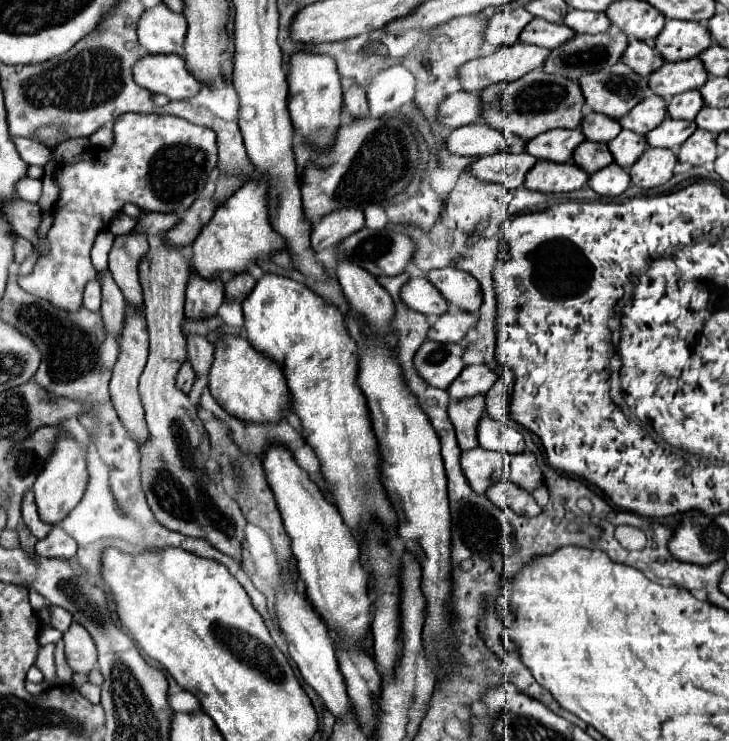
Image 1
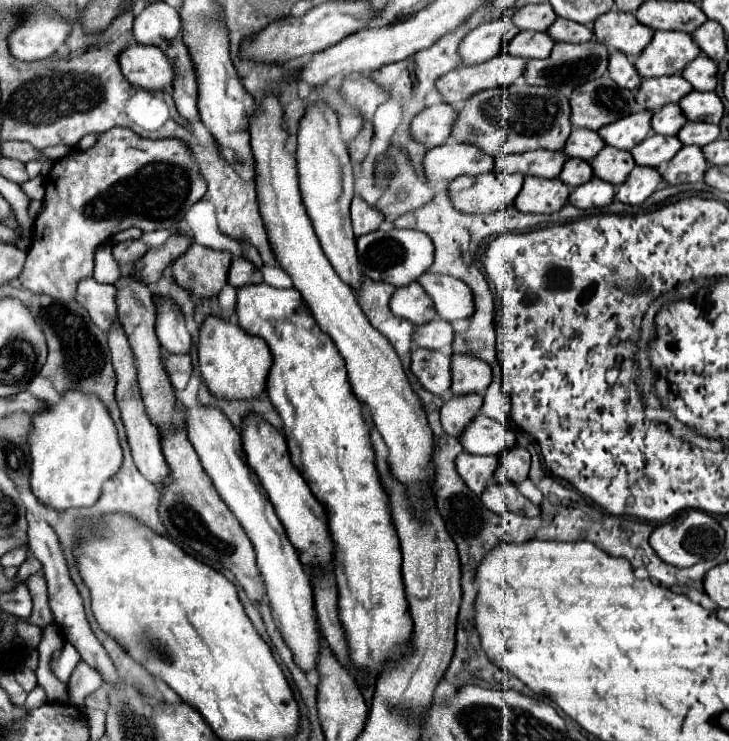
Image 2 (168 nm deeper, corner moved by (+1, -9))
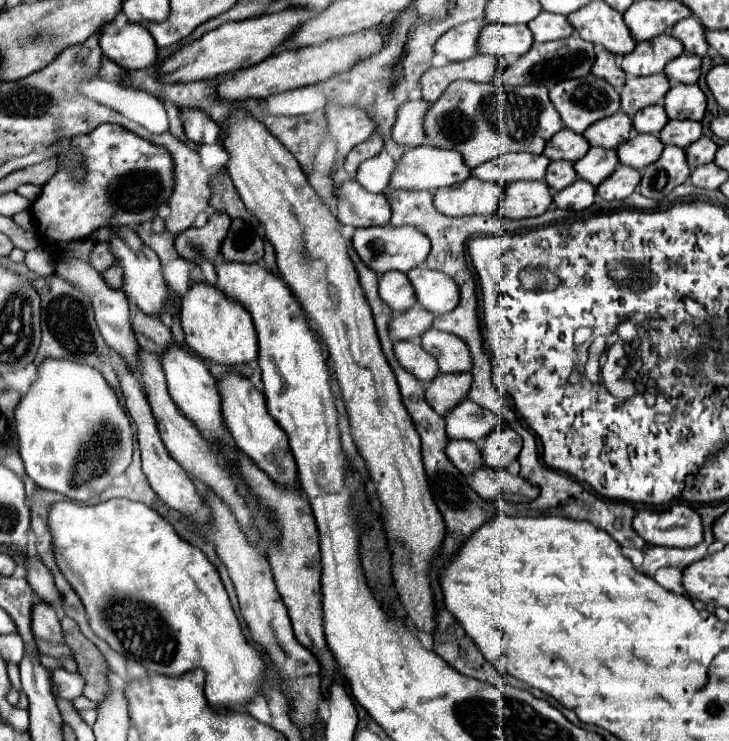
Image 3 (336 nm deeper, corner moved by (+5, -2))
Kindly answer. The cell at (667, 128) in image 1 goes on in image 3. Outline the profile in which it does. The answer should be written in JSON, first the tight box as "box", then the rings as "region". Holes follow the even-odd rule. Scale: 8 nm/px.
{"box":[616,134,664,170],"region":[[[636,134],[630,140],[626,140],[626,144],[620,144],[616,152],[618,152],[620,164],[626,164],[636,170],[644,170],[654,160],[658,160],[662,150],[664,150],[664,144],[658,140],[658,136]]]}

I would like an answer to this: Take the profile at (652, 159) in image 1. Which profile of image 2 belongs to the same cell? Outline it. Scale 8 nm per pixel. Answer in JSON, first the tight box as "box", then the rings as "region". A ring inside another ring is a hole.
{"box":[616,167,662,205],"region":[[[634,167],[628,179],[616,189],[616,199],[626,205],[640,205],[656,191],[658,185],[662,185],[658,169]]]}

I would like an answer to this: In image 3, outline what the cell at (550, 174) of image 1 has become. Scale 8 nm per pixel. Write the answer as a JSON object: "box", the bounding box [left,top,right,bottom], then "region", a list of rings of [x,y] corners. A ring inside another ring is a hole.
{"box":[498,180,552,218],"region":[[[518,180],[508,184],[506,198],[500,202],[498,216],[528,218],[540,216],[552,206],[552,192],[546,180]]]}

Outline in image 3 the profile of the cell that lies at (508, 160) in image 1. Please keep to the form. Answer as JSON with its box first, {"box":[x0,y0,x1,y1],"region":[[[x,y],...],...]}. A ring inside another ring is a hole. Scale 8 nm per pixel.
{"box":[434,178,504,216],"region":[[[466,178],[462,184],[438,188],[434,194],[434,206],[446,216],[468,214],[492,214],[498,210],[504,186],[498,182]]]}

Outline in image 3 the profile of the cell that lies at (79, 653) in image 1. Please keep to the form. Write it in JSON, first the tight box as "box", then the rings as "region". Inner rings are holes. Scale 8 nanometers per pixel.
{"box":[52,668,86,700],"region":[[[64,668],[60,670],[54,670],[52,672],[52,680],[54,680],[54,690],[60,698],[66,698],[66,700],[74,700],[82,694],[84,686],[86,686],[86,680],[80,672],[68,672]]]}

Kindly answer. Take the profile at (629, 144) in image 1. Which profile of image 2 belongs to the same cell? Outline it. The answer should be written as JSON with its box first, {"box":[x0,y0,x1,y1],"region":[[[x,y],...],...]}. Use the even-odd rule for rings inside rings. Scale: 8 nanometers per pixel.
{"box":[592,147,634,187],"region":[[[604,147],[592,161],[594,177],[612,183],[614,187],[622,185],[628,177],[628,173],[634,169],[634,159],[628,151],[620,151],[616,147]]]}

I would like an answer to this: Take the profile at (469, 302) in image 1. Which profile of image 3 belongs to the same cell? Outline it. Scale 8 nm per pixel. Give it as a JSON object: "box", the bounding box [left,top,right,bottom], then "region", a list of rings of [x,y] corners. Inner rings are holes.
{"box":[408,264,458,314],"region":[[[426,264],[416,266],[408,272],[408,278],[414,286],[416,300],[432,314],[446,314],[458,306],[458,284],[450,280],[444,272],[436,272],[426,268]]]}

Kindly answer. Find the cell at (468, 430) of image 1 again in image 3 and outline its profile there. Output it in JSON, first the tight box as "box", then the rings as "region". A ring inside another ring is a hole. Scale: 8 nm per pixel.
{"box":[426,374,472,416],"region":[[[440,374],[426,384],[426,400],[440,416],[446,416],[468,396],[470,386],[472,374]]]}

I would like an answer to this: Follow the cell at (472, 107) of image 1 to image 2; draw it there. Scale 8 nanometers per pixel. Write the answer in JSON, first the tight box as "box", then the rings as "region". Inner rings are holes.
{"box":[410,103,456,147],"region":[[[438,103],[422,109],[410,123],[410,133],[416,143],[430,147],[438,147],[448,143],[452,123],[456,119],[454,107],[448,103]]]}

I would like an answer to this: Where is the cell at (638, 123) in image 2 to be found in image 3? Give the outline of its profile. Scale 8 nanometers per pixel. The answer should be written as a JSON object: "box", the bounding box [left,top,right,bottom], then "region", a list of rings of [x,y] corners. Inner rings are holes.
{"box":[584,110,634,148],"region":[[[620,110],[614,116],[610,116],[606,120],[598,120],[598,124],[592,124],[590,128],[586,128],[584,138],[592,146],[618,148],[620,144],[624,144],[630,138],[632,128],[634,128],[632,118]]]}

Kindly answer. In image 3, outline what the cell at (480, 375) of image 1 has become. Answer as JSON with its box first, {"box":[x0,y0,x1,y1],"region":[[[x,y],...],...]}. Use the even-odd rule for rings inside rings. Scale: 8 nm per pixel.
{"box":[422,328,472,374],"region":[[[430,328],[426,334],[422,334],[422,348],[438,358],[438,366],[442,374],[472,370],[470,348],[454,334]]]}

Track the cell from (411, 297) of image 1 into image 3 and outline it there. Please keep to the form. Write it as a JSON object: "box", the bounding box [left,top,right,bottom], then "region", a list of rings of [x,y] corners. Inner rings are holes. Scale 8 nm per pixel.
{"box":[380,272,416,314],"region":[[[388,272],[380,280],[380,298],[394,310],[394,314],[406,312],[416,304],[412,284],[402,272]]]}

